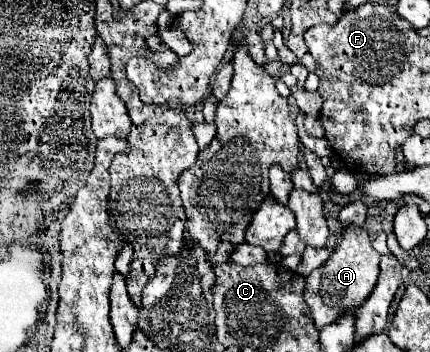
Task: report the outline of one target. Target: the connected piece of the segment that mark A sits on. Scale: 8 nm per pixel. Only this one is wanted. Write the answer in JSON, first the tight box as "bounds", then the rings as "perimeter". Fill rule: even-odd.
{"bounds":[303,225,381,331],"perimeter":[[[349,225],[341,231],[331,259],[307,275],[307,287],[303,291],[317,331],[335,323],[345,311],[353,311],[365,303],[379,279],[379,257],[381,255],[373,249],[369,235],[361,227]]]}

